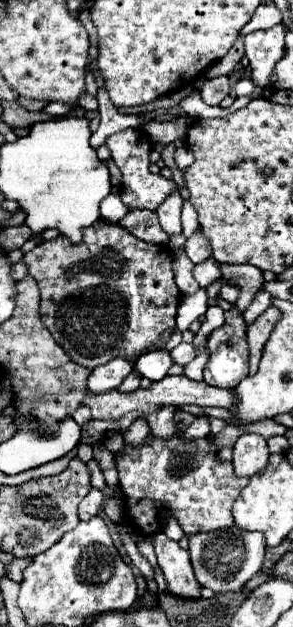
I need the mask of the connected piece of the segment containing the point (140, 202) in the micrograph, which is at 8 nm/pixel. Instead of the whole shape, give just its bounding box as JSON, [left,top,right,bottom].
[105,129,175,211]

